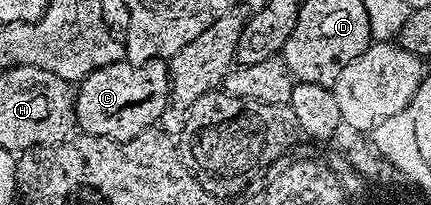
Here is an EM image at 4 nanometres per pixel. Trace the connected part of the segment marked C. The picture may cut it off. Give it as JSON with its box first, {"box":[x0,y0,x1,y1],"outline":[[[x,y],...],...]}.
{"box":[73,61,170,143],"outline":[[[122,61],[92,71],[80,80],[73,100],[78,128],[86,135],[107,137],[125,143],[152,128],[161,112],[170,110],[169,64],[154,61],[144,65]]]}

